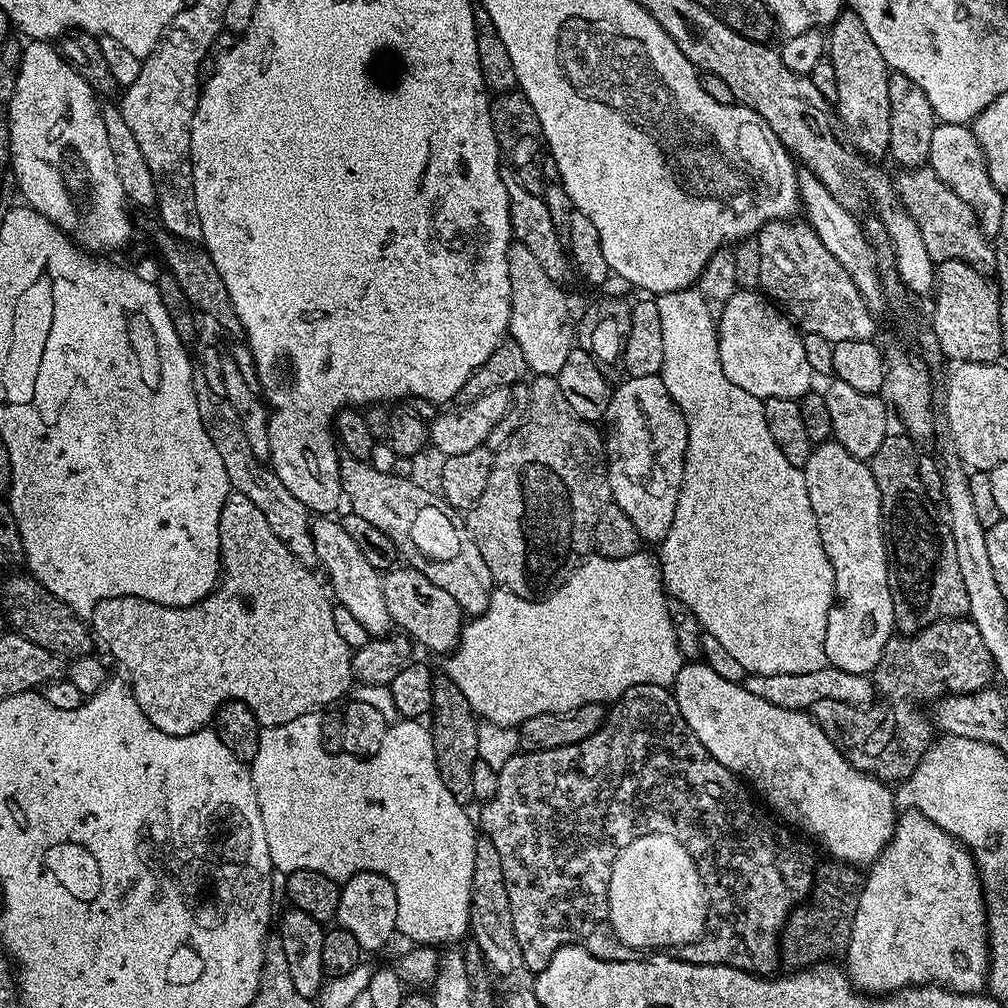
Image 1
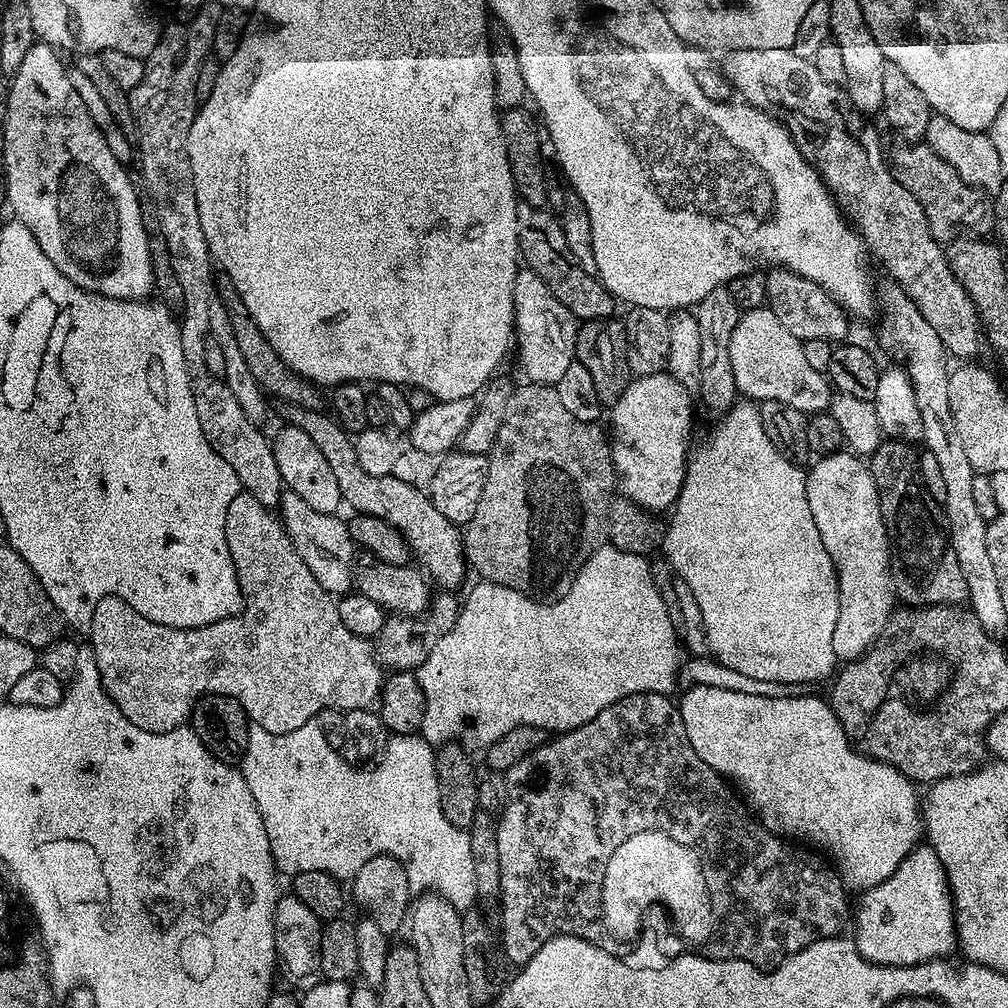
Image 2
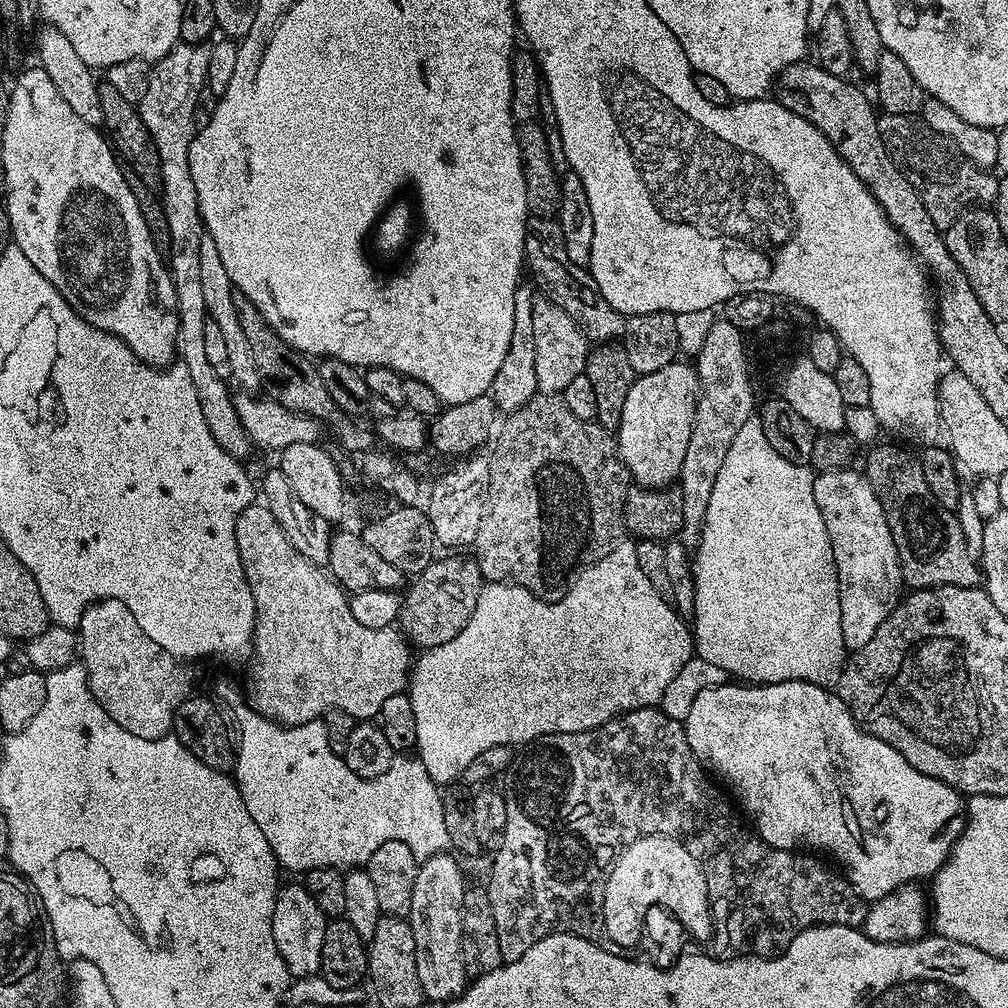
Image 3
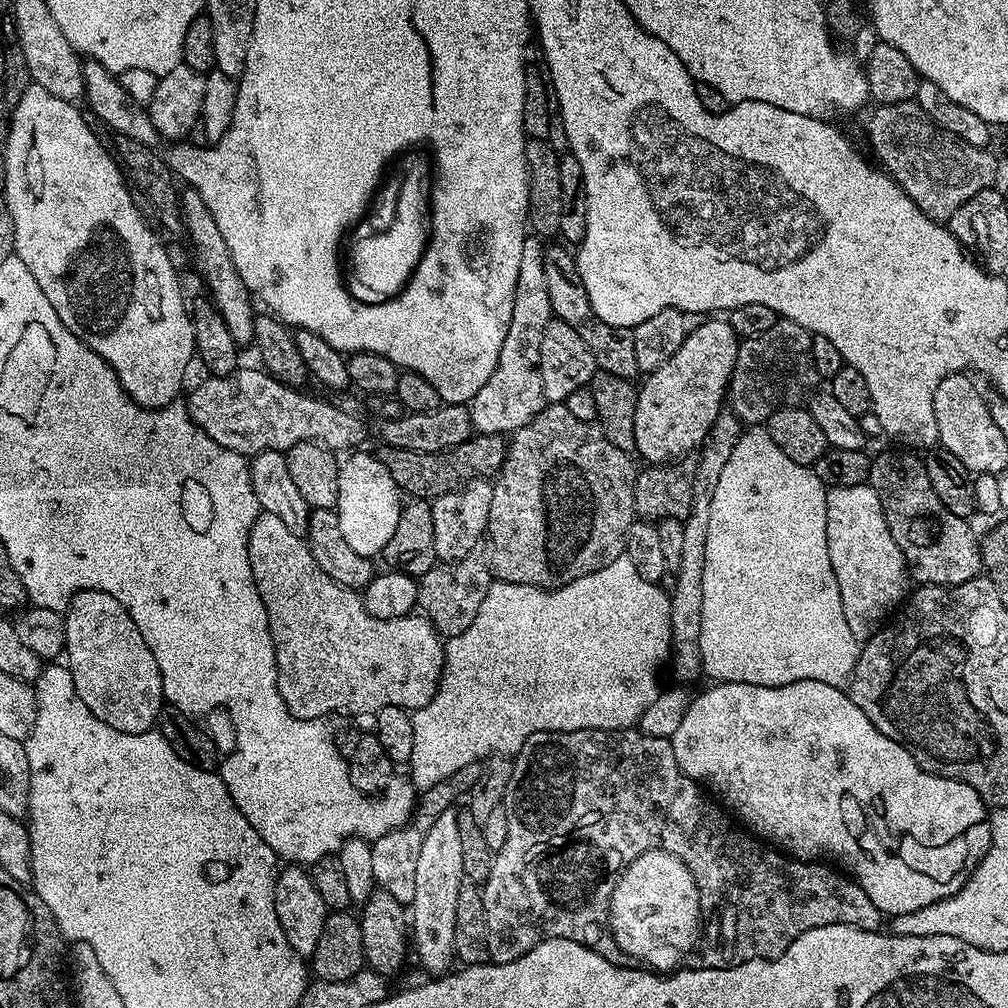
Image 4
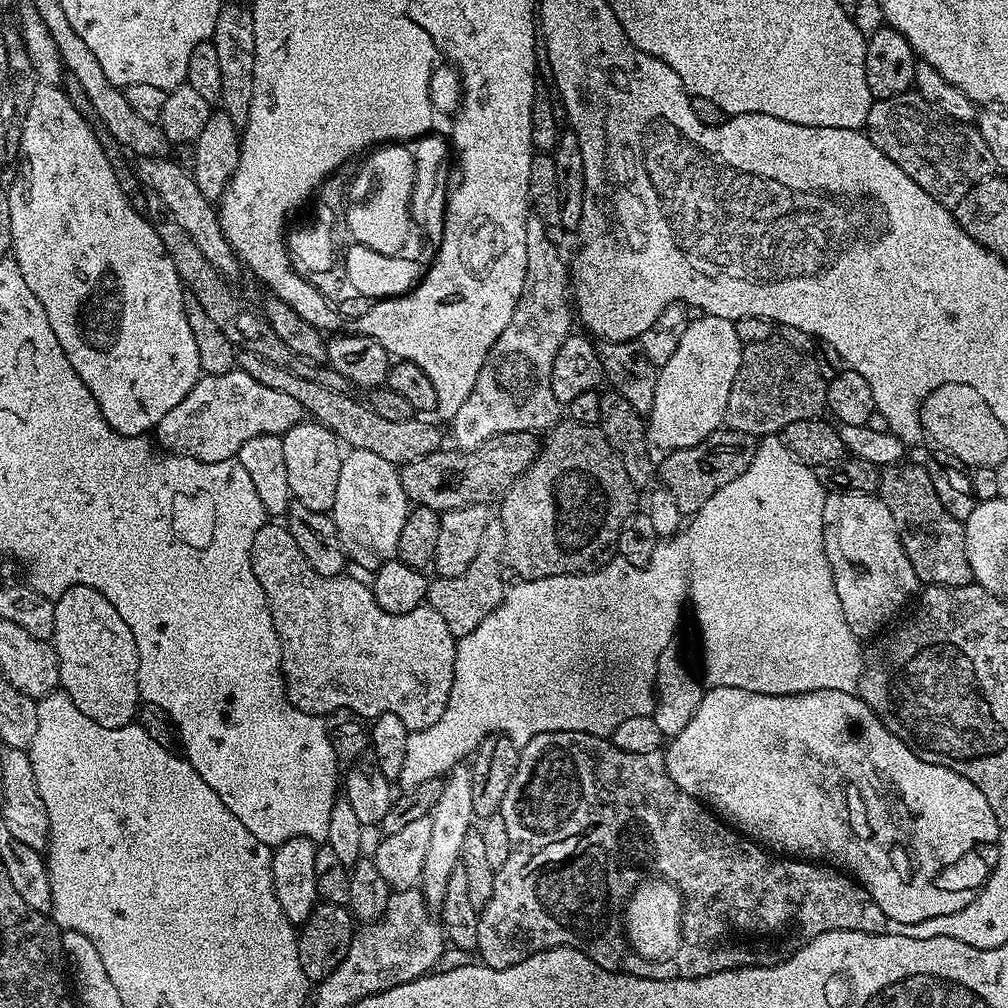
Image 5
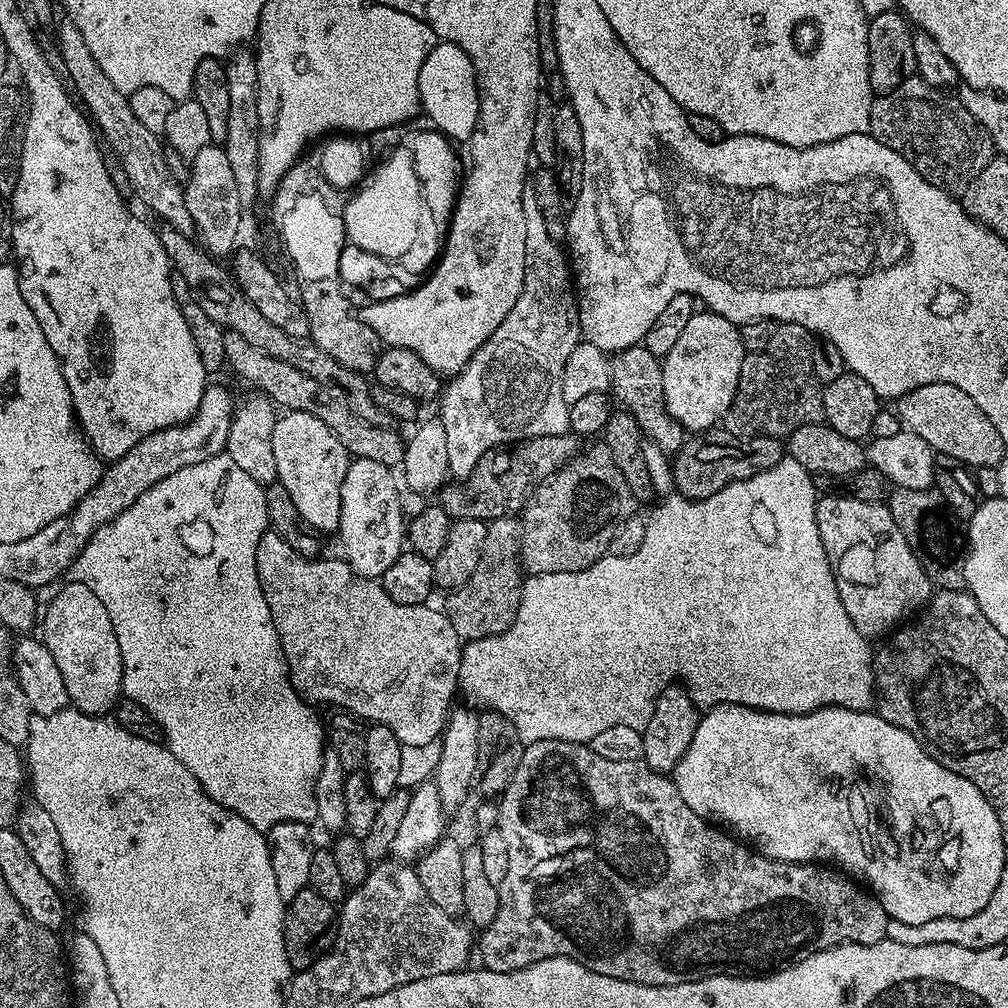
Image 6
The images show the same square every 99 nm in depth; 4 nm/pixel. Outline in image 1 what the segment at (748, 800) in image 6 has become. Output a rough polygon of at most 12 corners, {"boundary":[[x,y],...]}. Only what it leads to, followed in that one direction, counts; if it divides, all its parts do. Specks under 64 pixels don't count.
{"boundary":[[684,662],[686,726],[781,821],[871,865],[894,834],[885,781],[807,711]]}

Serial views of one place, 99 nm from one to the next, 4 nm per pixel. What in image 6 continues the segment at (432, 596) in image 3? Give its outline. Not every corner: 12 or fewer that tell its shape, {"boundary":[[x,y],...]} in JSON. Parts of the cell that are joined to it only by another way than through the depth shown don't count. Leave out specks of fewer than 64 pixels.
{"boundary":[[520,521],[488,524],[478,570],[448,600],[461,641],[514,622]]}

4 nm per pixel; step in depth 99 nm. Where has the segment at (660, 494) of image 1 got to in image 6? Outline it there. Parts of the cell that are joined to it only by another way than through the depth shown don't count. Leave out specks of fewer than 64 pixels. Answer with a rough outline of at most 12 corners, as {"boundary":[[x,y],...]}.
{"boundary":[[693,311],[662,357],[666,410],[723,421],[745,358],[737,325]]}

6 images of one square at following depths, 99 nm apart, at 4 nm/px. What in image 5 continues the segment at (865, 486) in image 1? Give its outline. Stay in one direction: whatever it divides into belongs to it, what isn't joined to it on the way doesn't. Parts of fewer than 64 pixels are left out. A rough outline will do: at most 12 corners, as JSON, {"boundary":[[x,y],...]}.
{"boundary":[[829,491],[846,626],[875,637],[921,587],[879,495]]}

